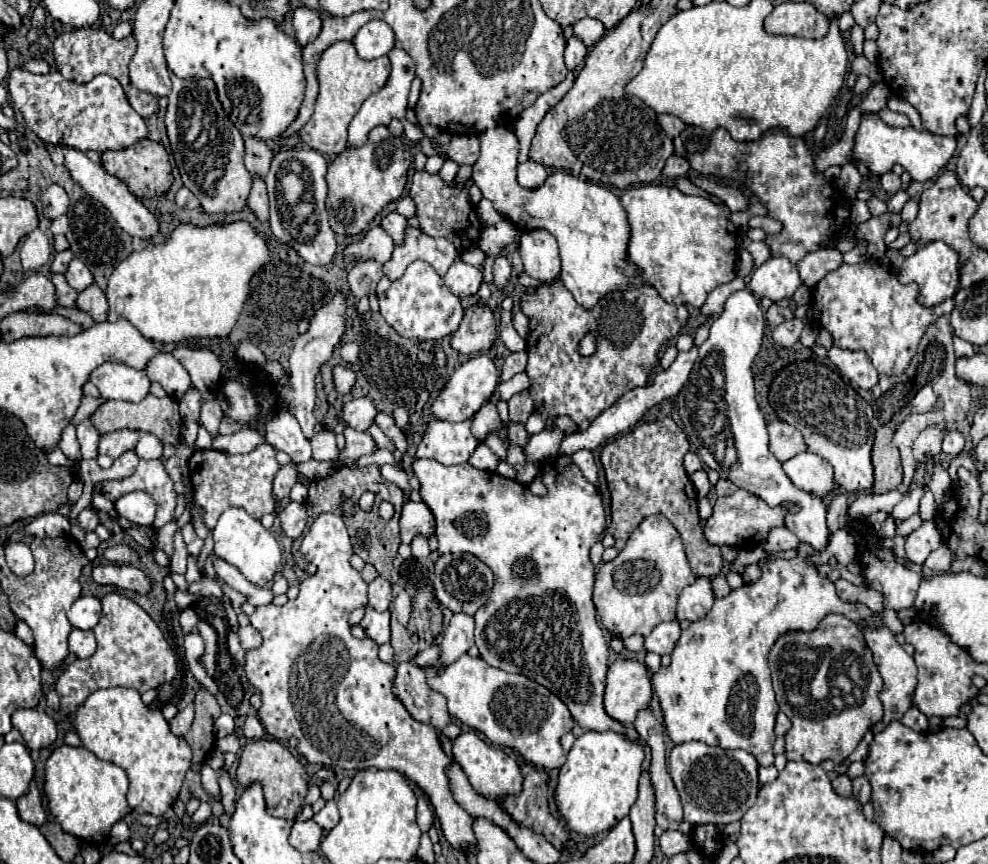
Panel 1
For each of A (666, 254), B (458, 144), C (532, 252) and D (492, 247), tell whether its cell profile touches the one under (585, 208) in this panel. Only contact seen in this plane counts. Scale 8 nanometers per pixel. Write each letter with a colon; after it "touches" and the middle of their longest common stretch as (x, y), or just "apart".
A: touches (629, 240)
B: touches (479, 150)
C: touches (556, 241)
D: touches (512, 224)

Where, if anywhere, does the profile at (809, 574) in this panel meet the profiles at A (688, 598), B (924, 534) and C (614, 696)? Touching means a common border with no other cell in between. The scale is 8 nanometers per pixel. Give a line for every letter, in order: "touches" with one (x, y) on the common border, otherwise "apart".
A: touches (706, 614)
B: apart
C: touches (651, 684)

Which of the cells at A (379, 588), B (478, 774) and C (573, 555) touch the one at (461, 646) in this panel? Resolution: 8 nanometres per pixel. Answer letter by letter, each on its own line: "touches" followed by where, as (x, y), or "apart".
A: apart
B: apart
C: touches (473, 630)

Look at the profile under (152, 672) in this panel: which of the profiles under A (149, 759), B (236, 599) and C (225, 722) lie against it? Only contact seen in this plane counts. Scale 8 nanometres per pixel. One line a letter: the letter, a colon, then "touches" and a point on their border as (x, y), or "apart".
A: touches (104, 688)
B: apart
C: apart

